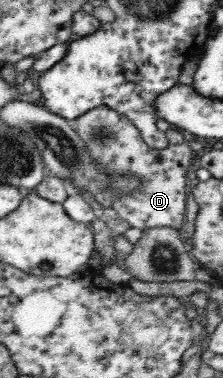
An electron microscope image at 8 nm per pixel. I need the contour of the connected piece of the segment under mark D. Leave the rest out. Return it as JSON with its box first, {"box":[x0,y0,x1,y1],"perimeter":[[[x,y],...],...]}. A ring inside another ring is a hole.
{"box":[71,105,196,231],"perimeter":[[[99,105],[86,113],[80,115],[71,121],[73,130],[82,138],[82,141],[88,147],[89,154],[95,159],[97,167],[101,173],[107,173],[107,177],[116,177],[116,175],[135,175],[141,177],[143,182],[139,183],[140,189],[136,193],[118,194],[114,199],[112,208],[121,219],[130,225],[130,228],[138,228],[142,231],[147,228],[166,228],[172,227],[176,230],[183,230],[186,223],[186,184],[187,174],[193,169],[196,160],[196,147],[188,145],[186,136],[169,128],[165,131],[168,136],[168,147],[164,149],[154,149],[150,147],[141,136],[139,129],[124,114],[106,106]]]}

